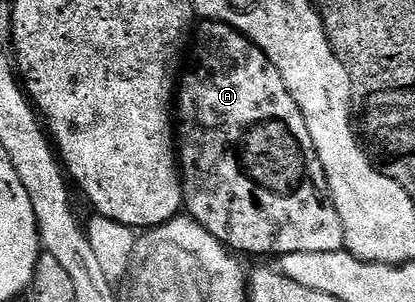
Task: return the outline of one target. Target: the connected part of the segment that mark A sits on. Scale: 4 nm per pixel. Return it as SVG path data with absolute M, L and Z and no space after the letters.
M204 19L194 28L189 58L177 83L177 158L183 180L183 205L186 214L196 219L206 231L213 233L213 237L217 237L217 241L224 243L232 252L242 253L244 256L278 257L289 253L333 253L344 250L345 229L331 200L331 193L327 190L325 169L317 157L317 149L313 149L313 137L309 137L309 129L305 125L305 117L301 117L301 109L297 109L297 101L293 101L277 65L269 61L266 53L237 28L221 23L218 19Z

